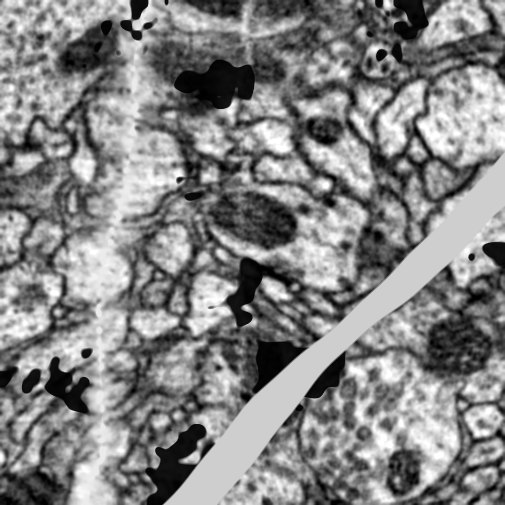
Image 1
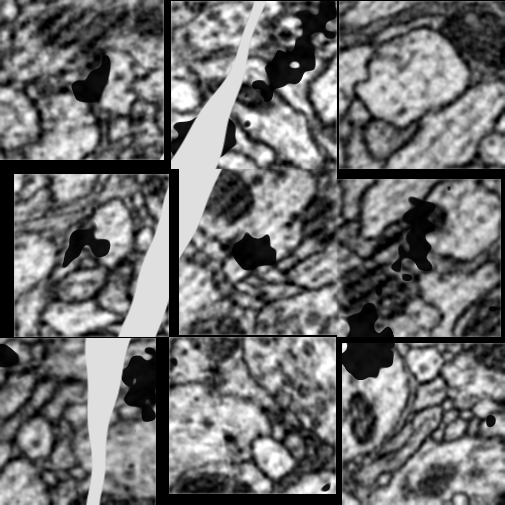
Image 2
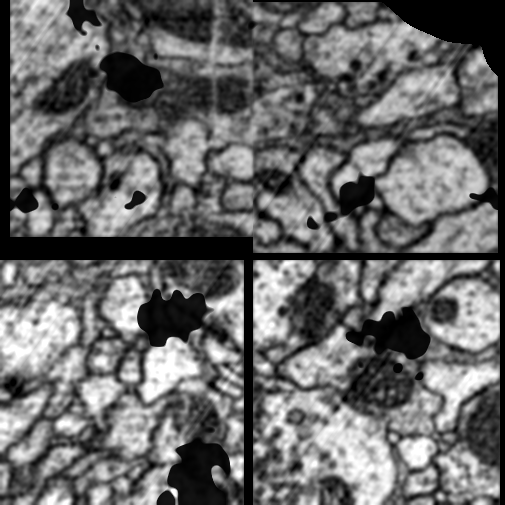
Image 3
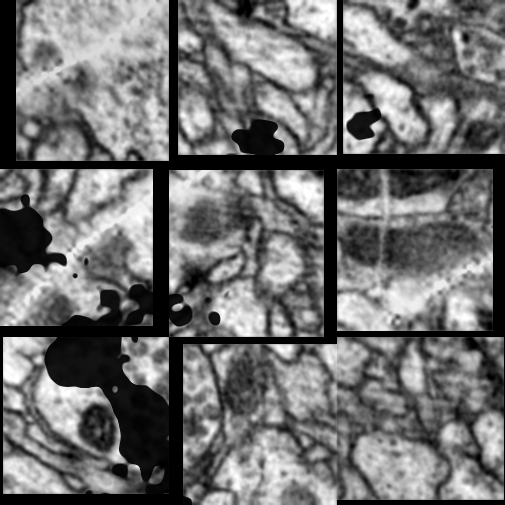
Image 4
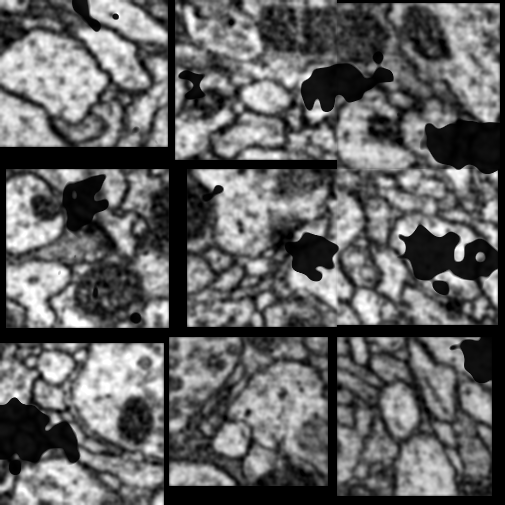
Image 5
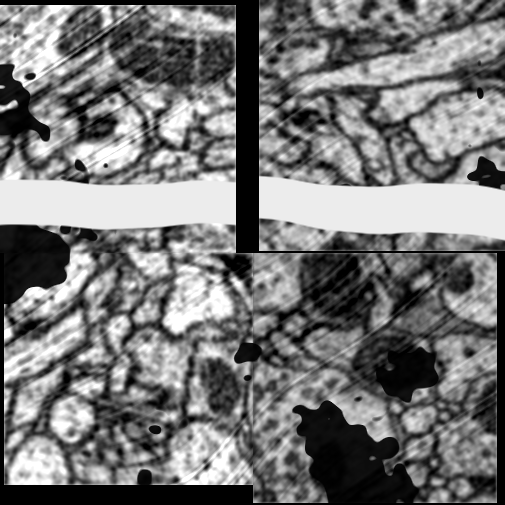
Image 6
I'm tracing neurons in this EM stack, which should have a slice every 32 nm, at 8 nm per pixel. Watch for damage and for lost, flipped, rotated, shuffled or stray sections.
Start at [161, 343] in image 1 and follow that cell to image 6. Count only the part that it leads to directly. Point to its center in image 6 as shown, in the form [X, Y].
[158, 359]

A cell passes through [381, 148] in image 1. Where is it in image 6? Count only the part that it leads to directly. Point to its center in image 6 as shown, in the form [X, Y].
[399, 103]

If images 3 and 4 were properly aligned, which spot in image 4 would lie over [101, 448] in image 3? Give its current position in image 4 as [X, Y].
[336, 416]

